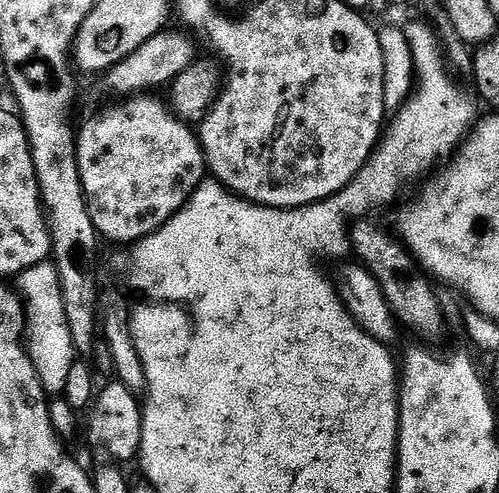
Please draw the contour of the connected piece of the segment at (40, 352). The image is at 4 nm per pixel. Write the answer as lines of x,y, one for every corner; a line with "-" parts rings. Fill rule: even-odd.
45,262
27,268
18,277
20,292
28,303
28,344
26,351
32,360
34,370
49,397
56,398
63,393
70,366
77,363
75,346
71,342
70,326
67,325
66,310
63,309
63,294
60,289
60,271
55,263

